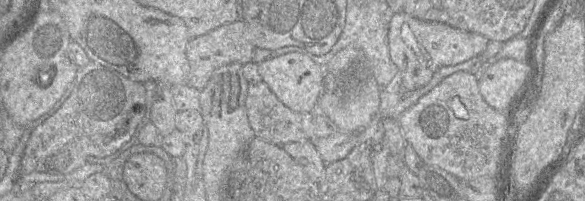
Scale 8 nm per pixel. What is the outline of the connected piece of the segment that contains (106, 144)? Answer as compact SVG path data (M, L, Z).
M94 61L78 68L72 86L72 92L62 106L31 132L18 171L18 185L21 178L33 171L68 175L87 163L88 157L114 157L121 151L121 147L131 140L146 114L145 84L133 81Z

